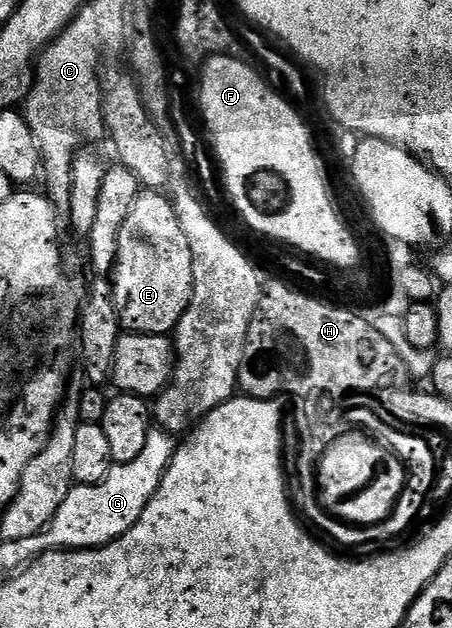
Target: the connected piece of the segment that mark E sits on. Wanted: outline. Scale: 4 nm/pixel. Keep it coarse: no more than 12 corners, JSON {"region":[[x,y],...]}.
{"region":[[143,189],[112,275],[126,332],[169,335],[194,295],[192,248]]}

